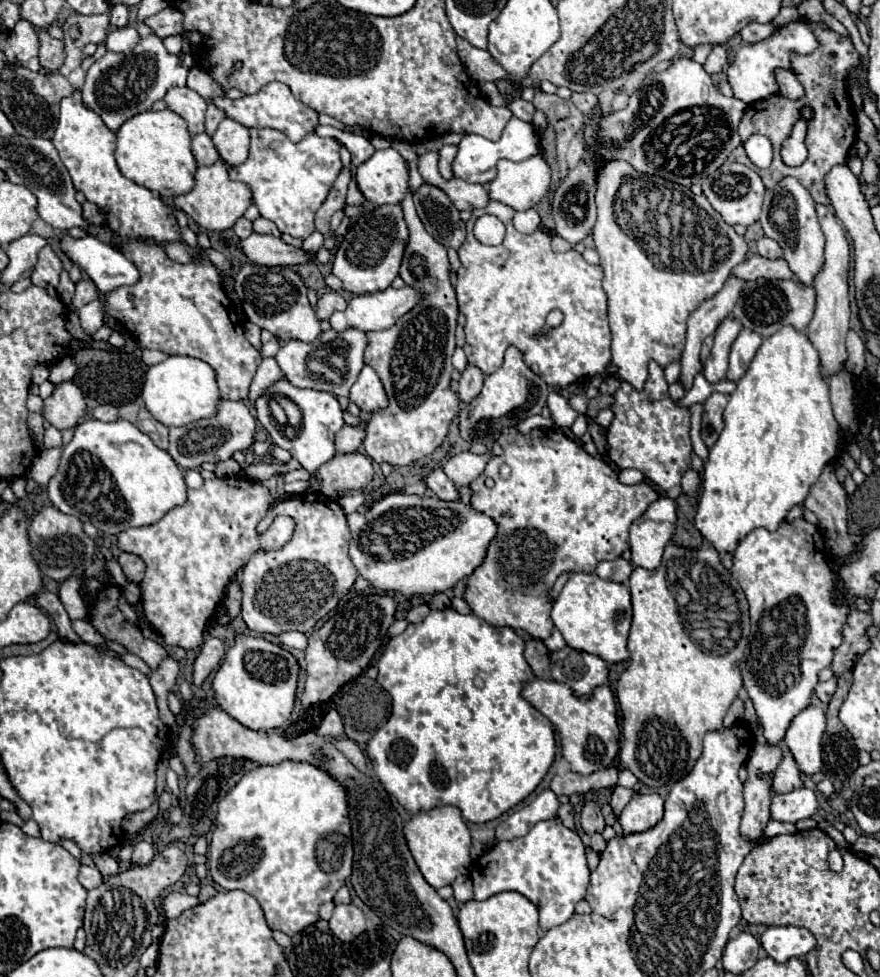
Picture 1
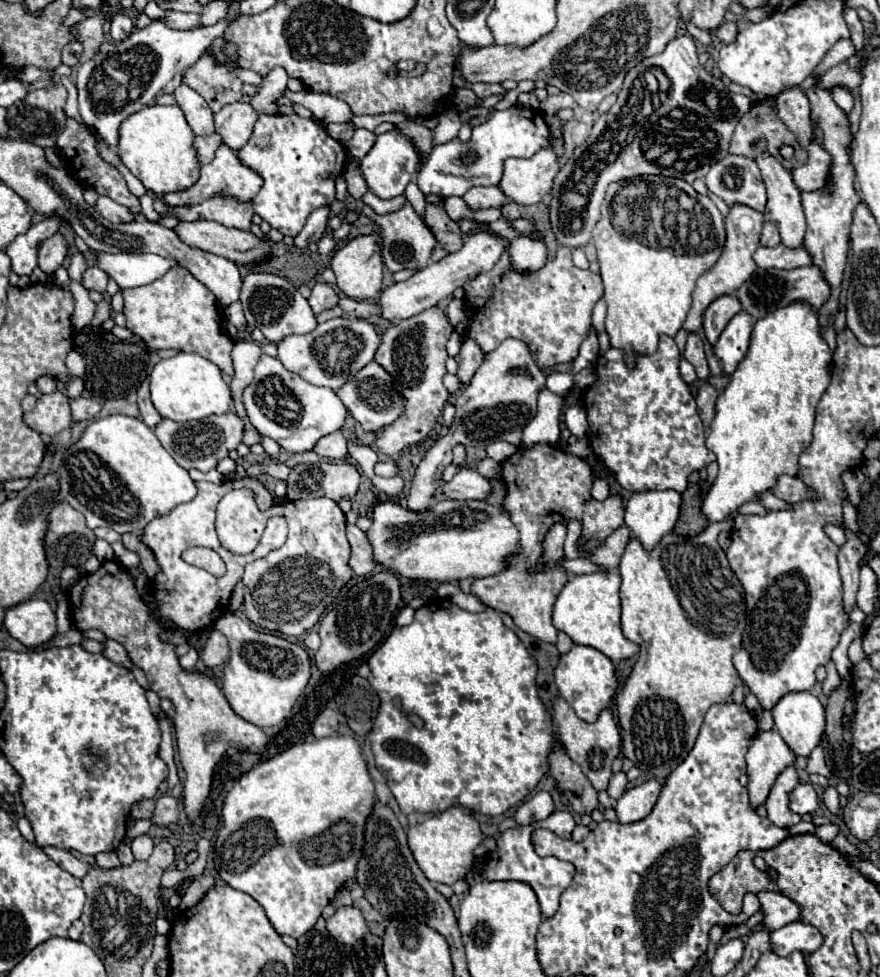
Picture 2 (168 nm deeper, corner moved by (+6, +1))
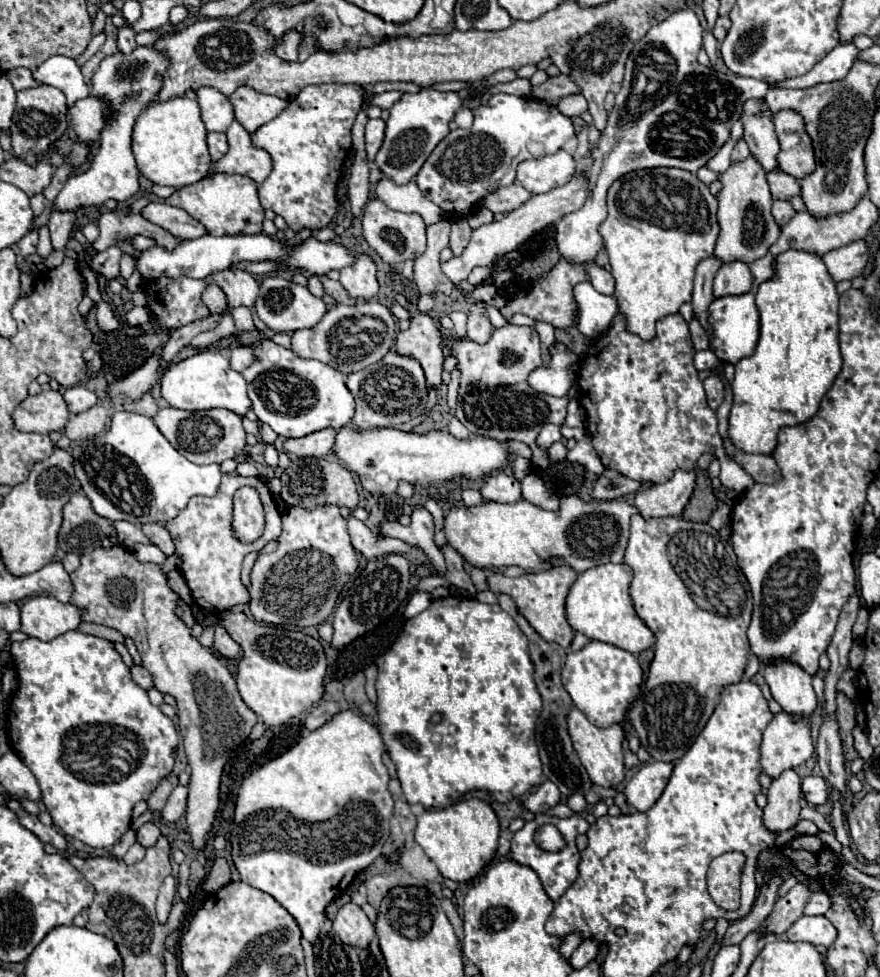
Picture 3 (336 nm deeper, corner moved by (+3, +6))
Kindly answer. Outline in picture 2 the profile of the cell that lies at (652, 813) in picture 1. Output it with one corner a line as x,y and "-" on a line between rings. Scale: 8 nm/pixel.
647,781
633,789
627,789
615,807
619,823
635,823
645,819
653,811
659,791
661,785
657,781

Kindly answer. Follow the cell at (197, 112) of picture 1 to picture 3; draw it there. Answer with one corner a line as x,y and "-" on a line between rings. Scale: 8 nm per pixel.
200,88
196,90
196,96
198,96
196,100
200,104
206,130
226,132
226,128
234,120
234,108
230,104
230,98
218,92
216,88

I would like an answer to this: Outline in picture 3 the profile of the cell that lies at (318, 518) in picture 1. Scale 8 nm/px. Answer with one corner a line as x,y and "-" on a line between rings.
320,506
312,512
304,508
290,508
282,516
282,534
278,538
278,548
272,554
258,556
252,568
250,586
250,612
258,622
282,624
282,626
318,626
332,616
338,596
348,582
348,578
358,568
358,552
350,544
346,520
340,516
338,506

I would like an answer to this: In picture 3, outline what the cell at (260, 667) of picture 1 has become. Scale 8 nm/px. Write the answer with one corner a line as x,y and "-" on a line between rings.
222,612
222,626
242,646
242,660
238,664
236,684
242,700
254,710
264,724
280,726
302,712
308,712
324,696
326,654
322,644
298,630
260,624
244,612

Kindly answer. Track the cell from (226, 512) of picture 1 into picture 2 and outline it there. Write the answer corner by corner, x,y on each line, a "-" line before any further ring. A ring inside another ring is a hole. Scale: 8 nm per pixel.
245,477
239,481
225,481
225,483
207,483
207,481
199,481
195,483
199,493
195,499
191,499
189,503
181,503
177,505
171,513
157,517
155,521
151,521
143,533
141,533
141,541
153,551
157,565
159,565
159,573
151,579
151,587
153,587
153,599
155,599
155,609
153,609
153,617
161,619
161,621
169,621
173,623
175,629
181,629
185,633
185,637
189,639
191,633
195,633
197,629
203,627
211,627
225,611
229,605
229,597
233,587
237,585
237,581
243,575
243,567
255,559
265,557
267,553
271,553
273,549
279,549
279,545
283,545
283,541
287,537
277,537
279,531
269,531
261,537
261,545
259,549
255,549
249,555
235,555
231,551
227,551
215,531
215,509
217,503
221,501
221,497
231,491
231,489
251,489
255,493
255,501
259,505
261,511
269,509
273,505
273,497
271,493
253,477
-
189,547
209,547
213,551
217,551
227,567
227,573
223,577
213,577
211,573
207,573
205,569
187,565
181,559
181,553

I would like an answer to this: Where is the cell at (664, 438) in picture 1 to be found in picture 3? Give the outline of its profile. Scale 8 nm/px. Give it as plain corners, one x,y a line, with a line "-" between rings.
616,314
610,330
590,344
578,370
576,400
586,410
586,430
602,464
632,480
650,480
654,484
662,484
670,480
670,476
674,476
676,468
692,470
700,454
712,452
722,464
720,482
726,488
742,494
754,486
754,480
726,456
722,438
718,440
716,412
706,404
704,386
692,360
694,348
690,342
688,324
680,314
670,314
658,320
656,336
652,340
642,340
640,336
628,332
624,314

